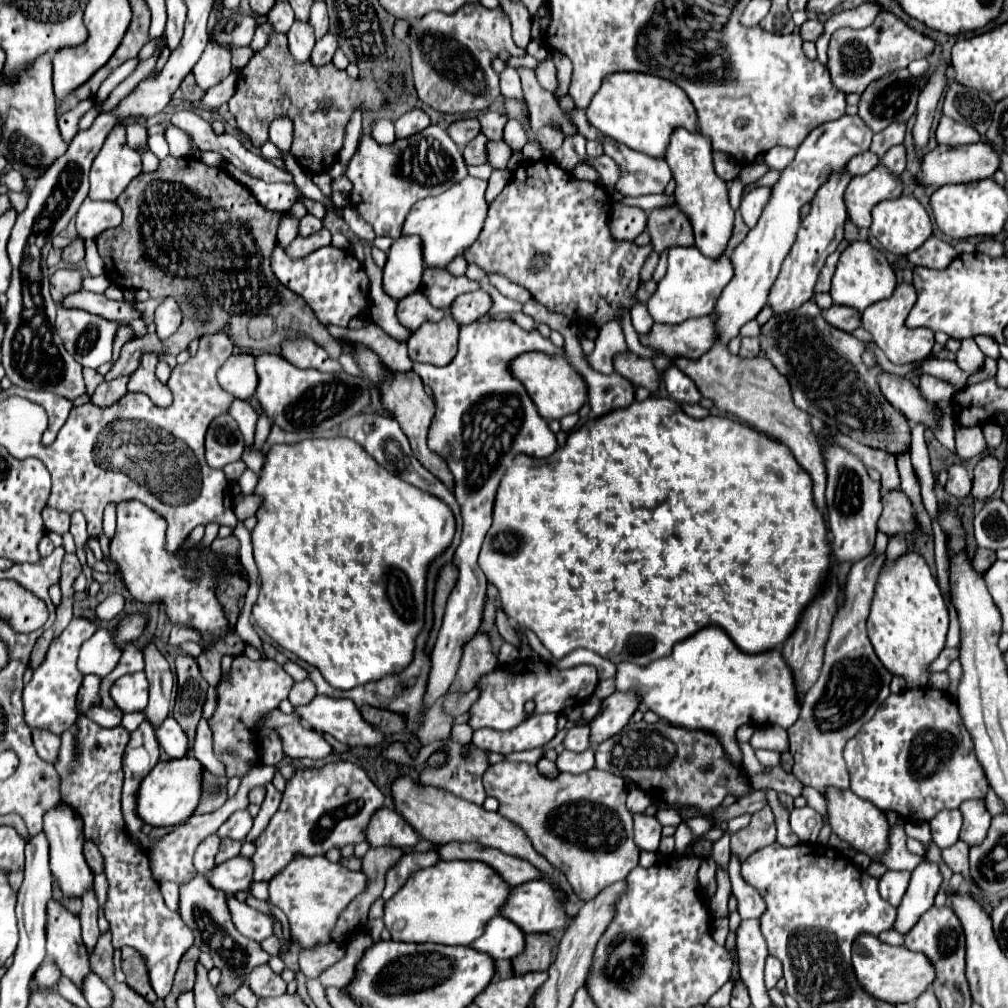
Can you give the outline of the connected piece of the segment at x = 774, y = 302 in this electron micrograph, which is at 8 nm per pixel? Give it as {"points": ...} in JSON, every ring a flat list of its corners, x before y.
{"points":[[846,169,830,173,830,177,822,183,818,193,810,201,810,213,802,221,802,225,798,229,798,237,796,237,786,261,782,263,780,275,778,275,778,279,776,279,776,283,774,283,772,291,770,291,770,297,768,297,768,303,772,305,774,313,794,311,804,301,812,299,814,283,818,279,818,273,820,273,826,257,830,253,834,253,834,249,838,247,838,243,844,237,844,223,846,223,844,189,850,183,850,179,852,177,846,173]]}

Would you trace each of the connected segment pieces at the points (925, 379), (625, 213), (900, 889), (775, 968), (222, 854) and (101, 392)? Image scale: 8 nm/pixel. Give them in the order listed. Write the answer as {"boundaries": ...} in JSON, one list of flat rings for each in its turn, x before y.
{"boundaries":[[[922,375,920,391,932,403,936,403,936,401,952,401,952,397,956,393,952,383,944,381,944,379,938,379,934,375]],[[614,203,610,213,610,233,616,241,634,241,646,227,646,213,638,207]],[[886,871,886,875,880,879,882,899,886,899,886,901,890,901,890,905,898,907,908,889,908,881,910,881,908,871]],[[768,957,766,959,766,989,772,989,778,979,782,977,782,963,776,957]],[[222,839,220,843,220,851,216,855,216,863,222,863,222,861,228,861,230,857,236,857,240,853,240,841,230,841,230,839]],[[116,377,112,381,104,381,96,387,94,395,92,395,92,403,96,403,98,407,106,407,112,405,114,401,118,401,124,393,126,393,126,385,128,385,130,377]]]}

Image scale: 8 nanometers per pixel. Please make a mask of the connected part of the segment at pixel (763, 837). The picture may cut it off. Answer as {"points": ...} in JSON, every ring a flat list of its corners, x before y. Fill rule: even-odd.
{"points":[[770,805,752,815,752,821,746,829,740,829,732,835,732,851,746,861,754,851,776,841,776,823]]}

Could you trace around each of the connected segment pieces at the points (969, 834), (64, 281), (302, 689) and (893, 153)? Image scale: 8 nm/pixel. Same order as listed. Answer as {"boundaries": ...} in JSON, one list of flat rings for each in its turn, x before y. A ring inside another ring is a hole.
{"boundaries":[[[964,801,960,805,960,811,964,815,960,841,966,841,966,845,970,845,970,847,980,845,988,833,990,821,992,821,990,813,984,807,984,801]],[[58,269,50,277,50,293,56,305,60,305,70,293,76,293,82,289,84,275,78,269]],[[306,679,306,681,294,683,294,687,290,689,288,699,290,699,292,705,306,705,306,703,310,703,314,699,314,695,316,695,314,683,310,679]],[[904,145,892,147,892,149,880,159,880,163,882,163,892,175,900,177,900,173,902,173,904,167,906,167,906,149,904,149]]]}

